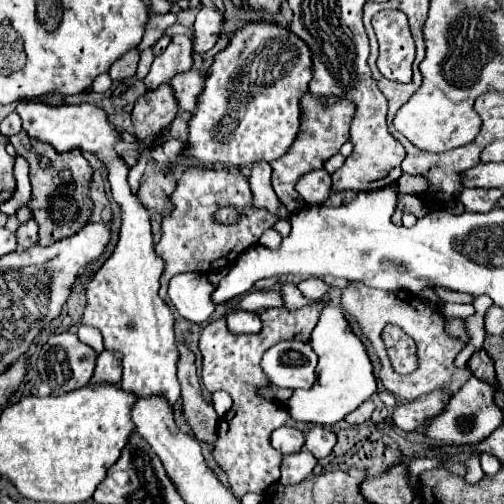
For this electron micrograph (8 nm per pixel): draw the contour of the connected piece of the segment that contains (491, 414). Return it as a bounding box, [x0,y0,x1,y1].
[425,377,503,447]

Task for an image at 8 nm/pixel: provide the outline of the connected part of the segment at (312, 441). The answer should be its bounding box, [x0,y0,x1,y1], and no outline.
[305,427,337,459]

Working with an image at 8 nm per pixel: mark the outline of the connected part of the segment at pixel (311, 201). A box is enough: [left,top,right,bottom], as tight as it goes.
[297,169,331,205]

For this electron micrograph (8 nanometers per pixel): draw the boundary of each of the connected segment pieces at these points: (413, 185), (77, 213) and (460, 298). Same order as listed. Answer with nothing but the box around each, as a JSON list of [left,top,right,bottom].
[[393,175,425,193],[9,131,93,245],[435,289,473,303]]

